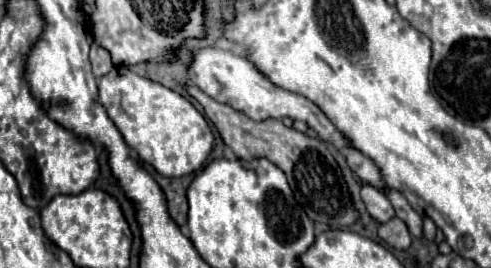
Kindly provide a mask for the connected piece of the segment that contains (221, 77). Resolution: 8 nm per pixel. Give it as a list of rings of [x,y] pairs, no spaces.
[[[203,48],[195,54],[193,58],[193,64],[189,68],[189,78],[193,80],[195,86],[199,86],[203,92],[207,92],[211,98],[215,98],[217,102],[223,102],[223,104],[229,104],[233,106],[235,110],[247,114],[249,118],[253,120],[265,120],[265,118],[283,118],[283,116],[289,116],[291,120],[303,120],[309,124],[309,128],[313,128],[323,140],[331,142],[339,152],[341,156],[347,160],[349,168],[367,184],[371,186],[377,186],[381,192],[385,192],[385,196],[389,198],[389,202],[393,204],[395,208],[395,216],[401,218],[407,228],[411,230],[413,238],[421,238],[423,236],[423,216],[417,214],[407,198],[403,194],[399,194],[399,190],[391,190],[385,182],[383,182],[383,176],[379,172],[379,168],[375,166],[375,162],[371,162],[367,156],[363,156],[353,144],[349,138],[345,138],[335,126],[333,122],[321,112],[319,106],[315,106],[311,100],[307,100],[305,96],[301,94],[295,94],[295,92],[289,92],[289,90],[283,90],[279,86],[275,86],[265,74],[261,74],[249,60],[245,58],[239,58],[239,56],[233,56],[225,50],[219,50],[219,48]]]

